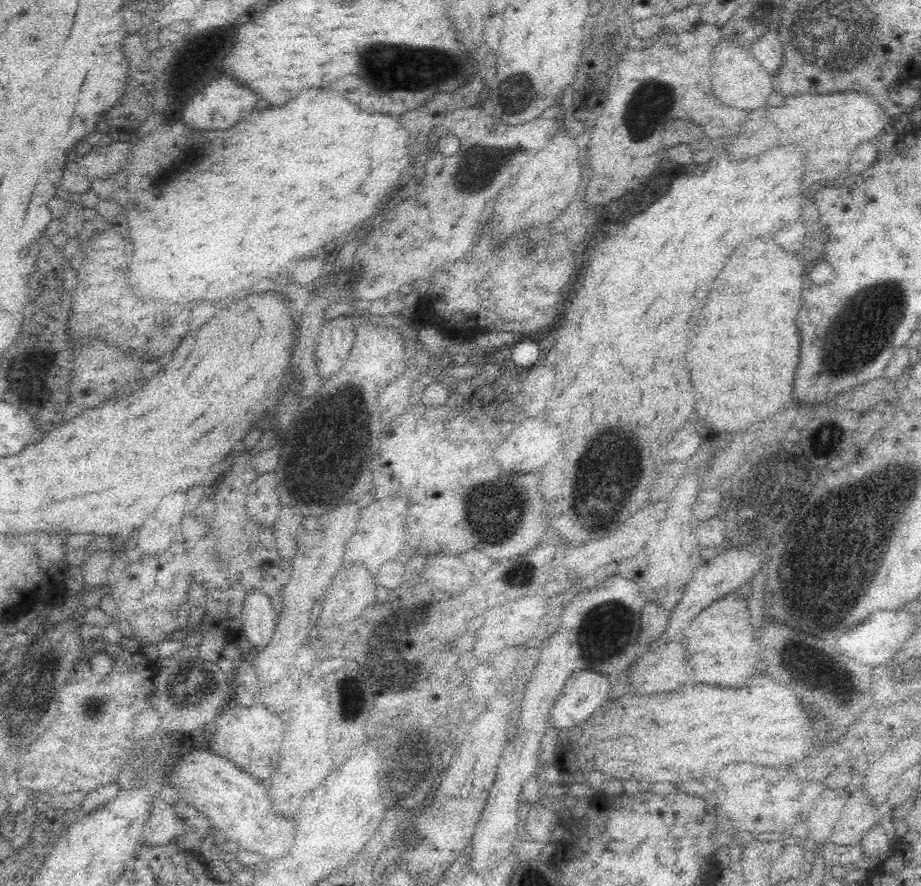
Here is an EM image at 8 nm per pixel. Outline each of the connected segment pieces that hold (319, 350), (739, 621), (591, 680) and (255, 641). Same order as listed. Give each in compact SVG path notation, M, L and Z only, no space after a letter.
M339 316L325 321L315 348L315 363L322 381L338 374L348 358L355 336L356 320Z
M734 592L716 599L706 610L702 610L680 634L696 680L728 688L742 688L754 674L754 666L758 662L758 644L746 638L752 634L754 628L750 622L747 600L736 597Z
M576 670L564 684L562 694L556 698L550 714L550 726L564 730L586 722L606 702L611 686L608 674Z
M254 588L250 594L246 594L241 618L244 634L252 644L254 652L270 644L278 622L270 597Z

